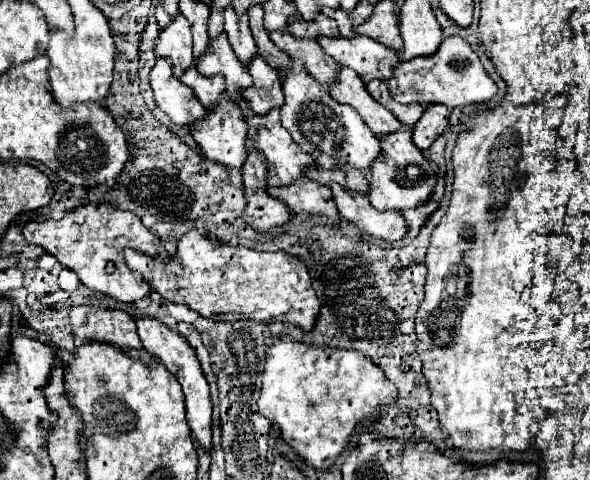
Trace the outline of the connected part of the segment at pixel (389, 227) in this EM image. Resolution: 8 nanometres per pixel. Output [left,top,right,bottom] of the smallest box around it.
[329,182,407,242]

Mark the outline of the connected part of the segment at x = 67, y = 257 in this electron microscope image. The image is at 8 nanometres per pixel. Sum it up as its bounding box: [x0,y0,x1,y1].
[23,202,169,304]

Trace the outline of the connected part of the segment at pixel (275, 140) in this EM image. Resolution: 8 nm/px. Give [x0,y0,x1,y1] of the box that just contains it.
[247,108,313,186]

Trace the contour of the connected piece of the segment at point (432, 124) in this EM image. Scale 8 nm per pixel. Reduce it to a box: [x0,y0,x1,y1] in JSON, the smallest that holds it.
[413,106,449,150]

